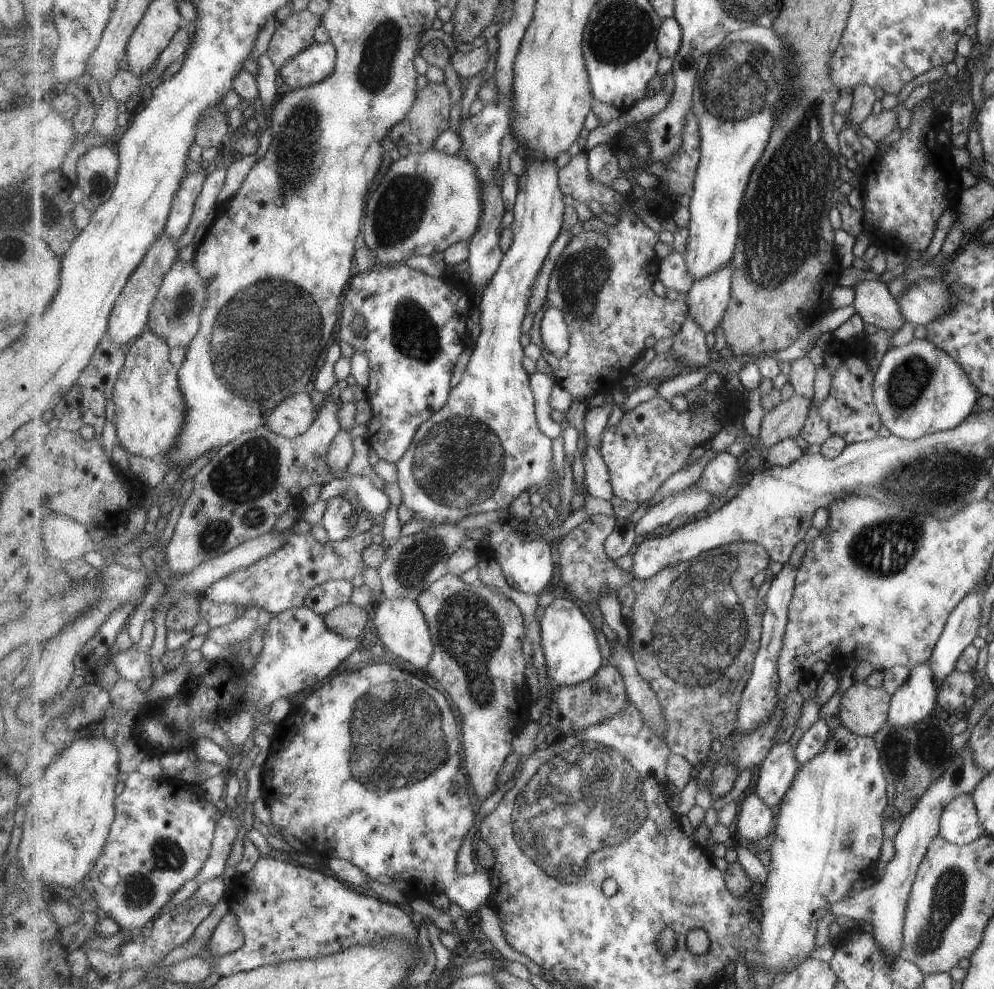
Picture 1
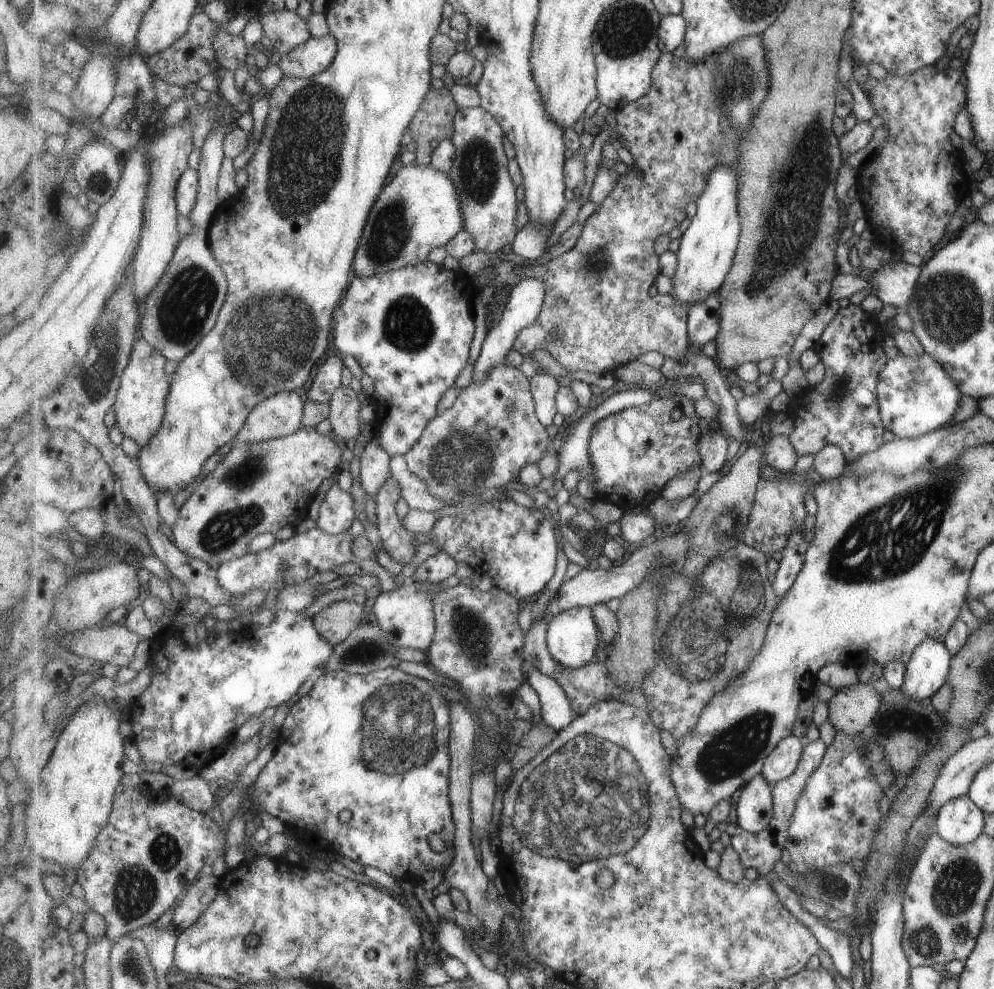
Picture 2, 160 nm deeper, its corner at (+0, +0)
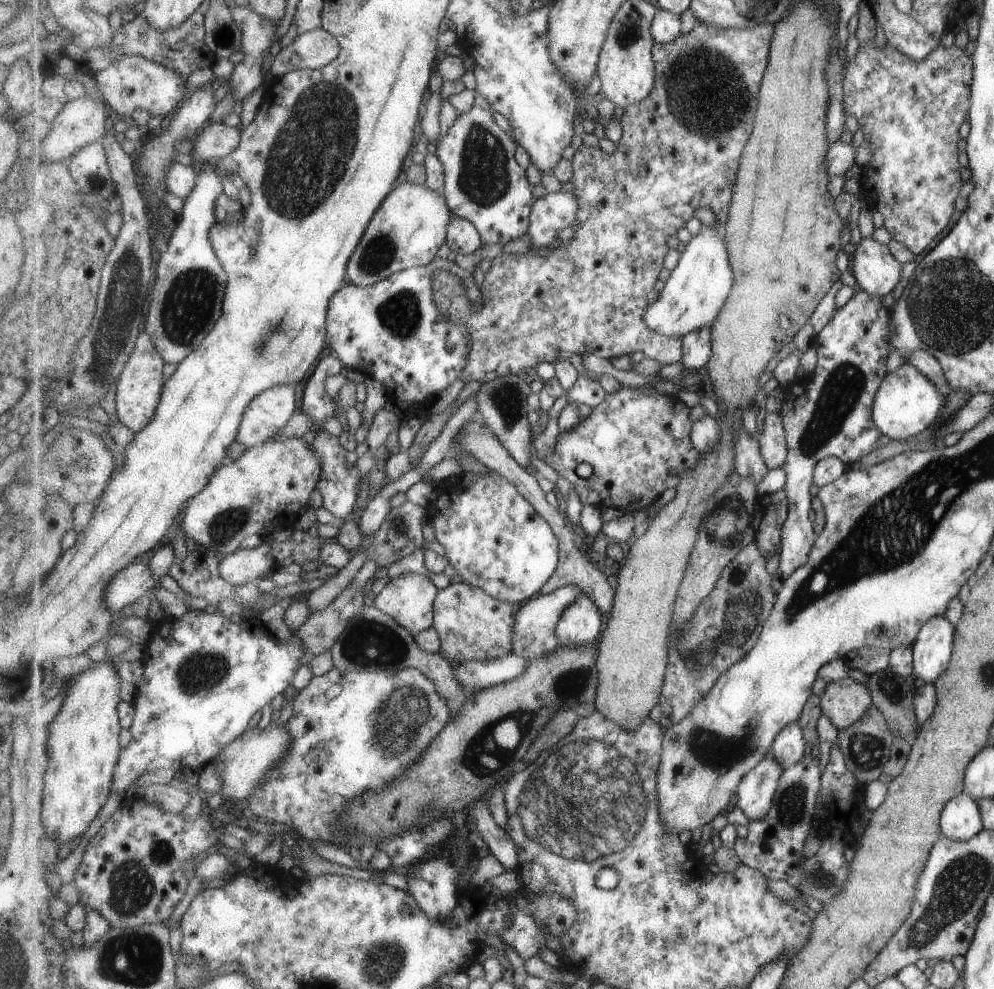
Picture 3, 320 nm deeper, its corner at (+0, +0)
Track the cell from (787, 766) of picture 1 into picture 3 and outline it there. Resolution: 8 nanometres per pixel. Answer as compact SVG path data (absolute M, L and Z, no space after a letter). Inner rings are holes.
M799 722L789 724L783 730L772 745L770 754L783 766L783 770L790 769L799 764L805 757L807 746L805 746L803 728Z

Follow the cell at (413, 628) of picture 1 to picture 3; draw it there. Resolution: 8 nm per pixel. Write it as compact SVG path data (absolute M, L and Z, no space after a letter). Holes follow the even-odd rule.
M403 574L388 582L388 585L375 596L373 606L391 616L399 626L409 630L413 636L417 636L424 630L434 627L434 605L439 592L428 576Z

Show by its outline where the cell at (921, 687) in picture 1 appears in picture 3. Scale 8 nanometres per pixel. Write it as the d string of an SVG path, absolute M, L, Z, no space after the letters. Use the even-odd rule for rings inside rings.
M943 616L929 619L918 633L914 643L910 646L913 653L913 671L911 677L915 684L934 684L949 667L950 657L953 655L954 626Z

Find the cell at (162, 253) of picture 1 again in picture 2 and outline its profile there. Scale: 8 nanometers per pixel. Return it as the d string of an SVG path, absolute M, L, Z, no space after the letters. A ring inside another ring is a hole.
M184 118L181 124L160 127L159 136L155 136L151 144L151 184L149 184L150 197L147 198L146 223L143 224L142 243L136 252L133 264L133 290L137 304L143 303L153 288L161 282L163 274L175 252L181 244L183 236L177 230L178 205L176 190L181 176L189 169L189 154L195 150L193 146L193 128L191 118Z

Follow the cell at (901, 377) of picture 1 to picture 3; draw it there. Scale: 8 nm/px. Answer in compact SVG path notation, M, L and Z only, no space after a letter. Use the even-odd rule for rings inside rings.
M905 362L895 370L886 372L874 396L875 428L890 440L910 438L928 429L937 418L939 408L945 404L945 398L946 394L933 381L927 380L927 376Z

